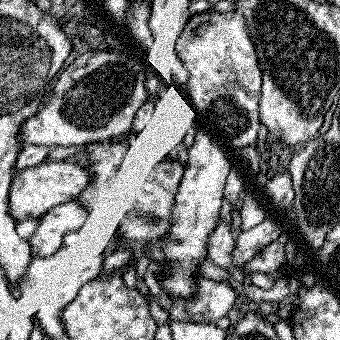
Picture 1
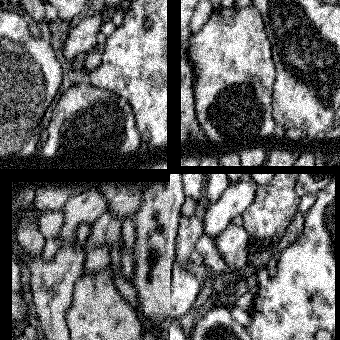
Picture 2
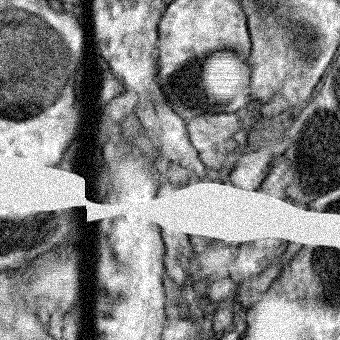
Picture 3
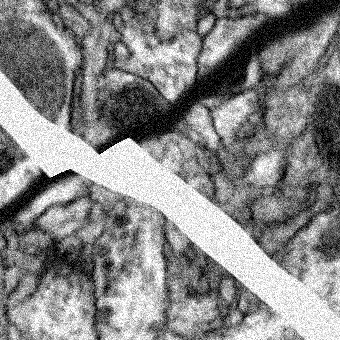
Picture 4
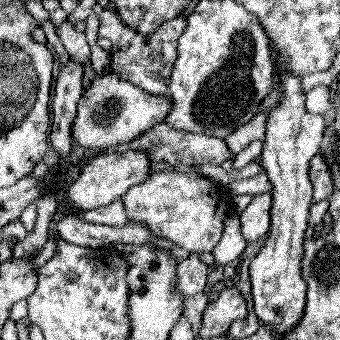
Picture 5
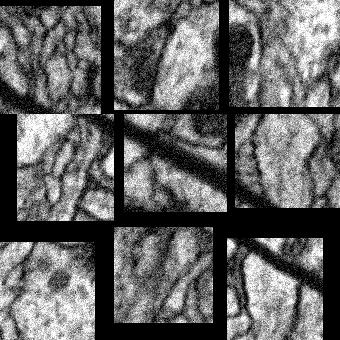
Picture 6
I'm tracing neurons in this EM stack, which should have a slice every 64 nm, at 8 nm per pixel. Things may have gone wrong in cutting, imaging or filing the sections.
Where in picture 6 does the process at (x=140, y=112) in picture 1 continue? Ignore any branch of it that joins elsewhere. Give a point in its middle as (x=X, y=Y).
(x=211, y=48)

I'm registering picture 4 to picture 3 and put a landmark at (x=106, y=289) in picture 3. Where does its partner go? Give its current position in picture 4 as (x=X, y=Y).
(x=112, y=263)

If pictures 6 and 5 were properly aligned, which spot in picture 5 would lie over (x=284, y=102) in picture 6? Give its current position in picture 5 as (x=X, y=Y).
(x=292, y=92)

